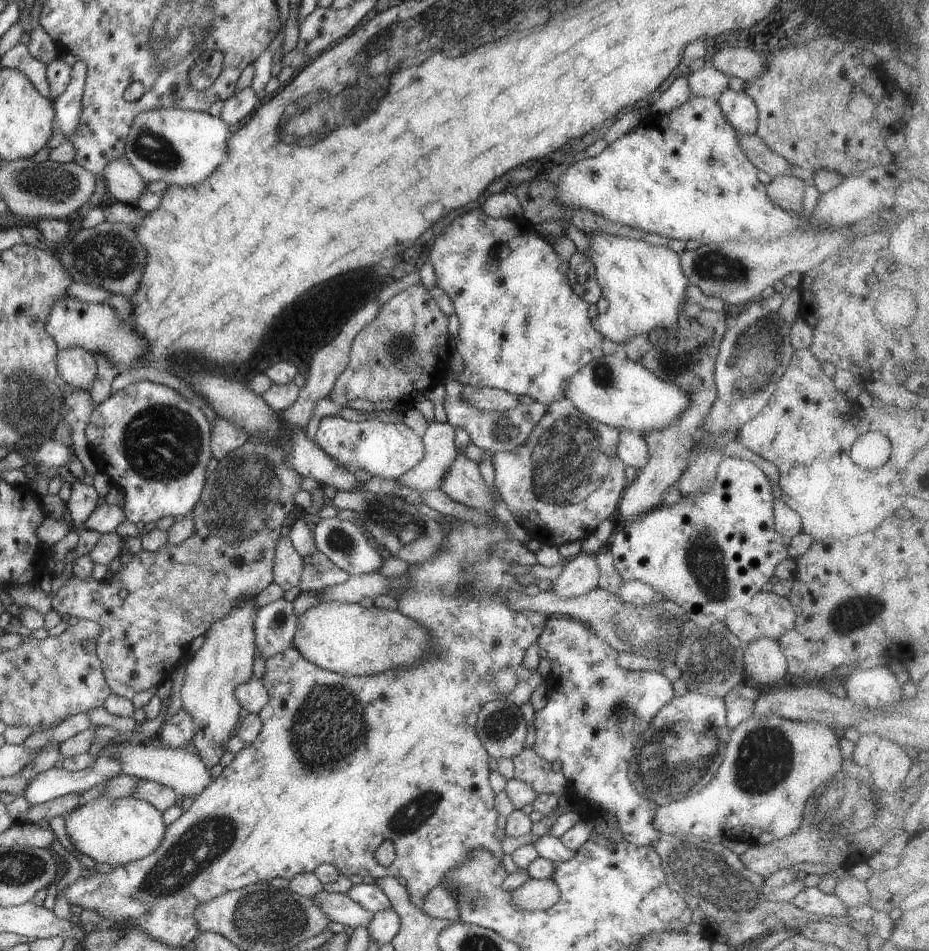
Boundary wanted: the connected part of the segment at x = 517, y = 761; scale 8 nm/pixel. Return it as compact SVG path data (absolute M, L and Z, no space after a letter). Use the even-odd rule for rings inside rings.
M524 748L513 758L513 763L513 780L530 784L537 794L556 794L558 797L565 794L567 780L563 771L554 772L551 763L538 756L534 748Z

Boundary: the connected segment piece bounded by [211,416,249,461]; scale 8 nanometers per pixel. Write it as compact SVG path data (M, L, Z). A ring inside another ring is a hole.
M217 416L214 426L212 426L211 452L219 461L230 451L242 446L248 439L248 434L242 428L238 428L238 426L230 424L228 420Z

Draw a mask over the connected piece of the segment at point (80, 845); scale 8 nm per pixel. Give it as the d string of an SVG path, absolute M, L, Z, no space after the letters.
M134 797L98 798L82 804L63 816L71 844L95 862L122 866L148 856L166 834L162 813L152 804Z

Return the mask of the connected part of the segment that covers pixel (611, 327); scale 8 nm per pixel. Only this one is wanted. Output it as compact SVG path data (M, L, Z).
M602 232L585 235L590 245L584 254L594 262L596 280L602 291L601 296L609 303L605 314L598 314L592 319L594 328L607 340L620 345L624 344L628 338L644 332L652 332L654 328L674 330L678 326L678 308L686 301L684 292L691 284L682 270L680 255L666 245L653 245L642 239L624 238L614 234L602 234Z

